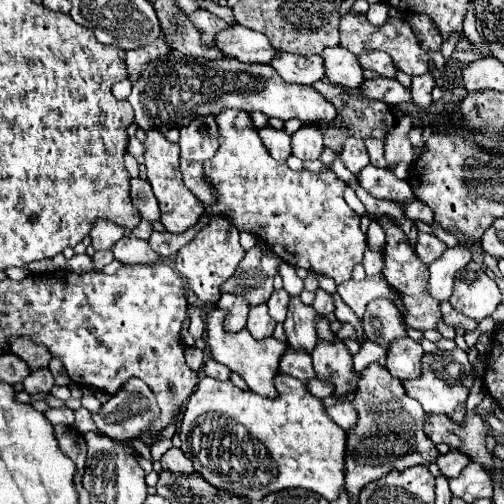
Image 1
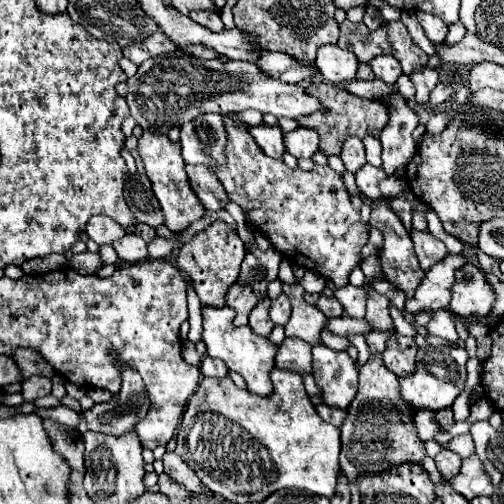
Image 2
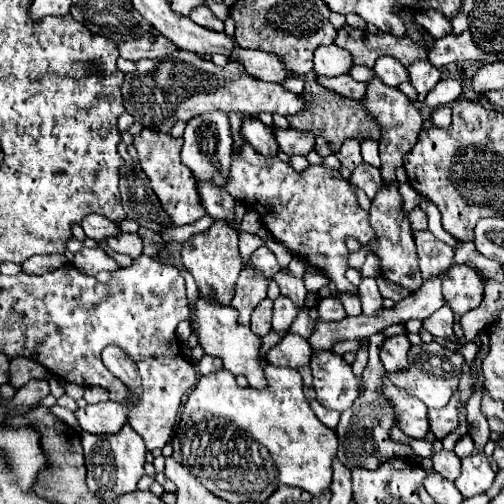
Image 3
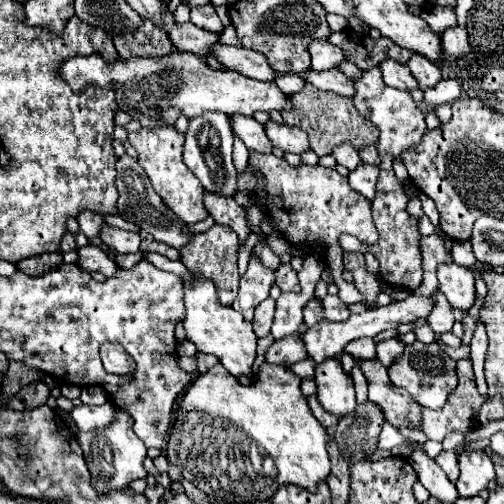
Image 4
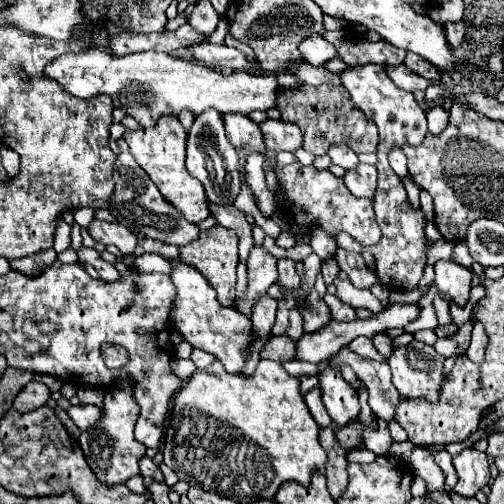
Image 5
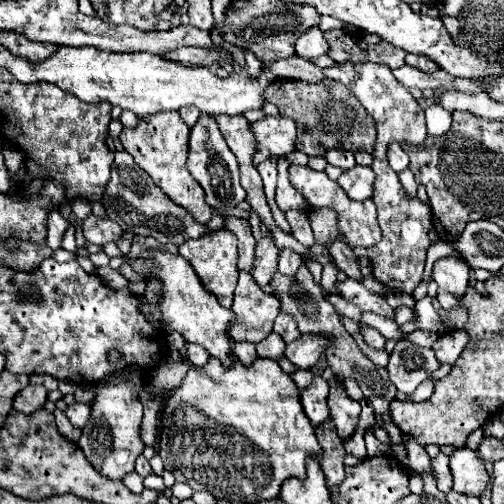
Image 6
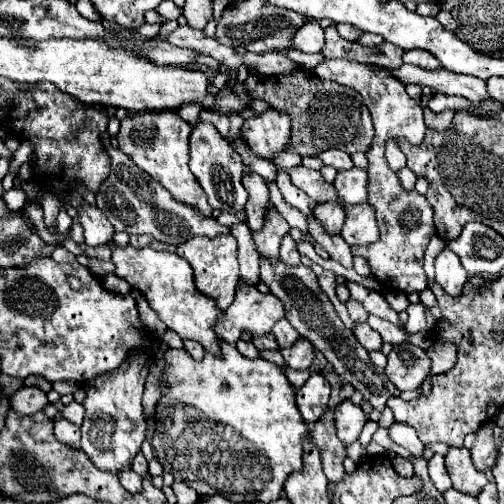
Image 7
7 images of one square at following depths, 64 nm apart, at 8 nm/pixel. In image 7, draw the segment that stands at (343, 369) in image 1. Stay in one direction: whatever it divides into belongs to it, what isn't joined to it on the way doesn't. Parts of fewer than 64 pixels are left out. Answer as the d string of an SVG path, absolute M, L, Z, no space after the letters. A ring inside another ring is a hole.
M344 400L338 410L336 410L336 428L338 428L338 436L344 442L344 446L350 446L352 442L358 440L364 424L368 422L364 410L356 404L352 404L350 400Z

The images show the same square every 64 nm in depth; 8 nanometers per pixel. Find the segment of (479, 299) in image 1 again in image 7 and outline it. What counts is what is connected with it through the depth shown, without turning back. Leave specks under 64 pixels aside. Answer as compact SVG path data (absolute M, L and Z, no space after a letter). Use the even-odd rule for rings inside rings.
M444 248L438 256L436 256L436 282L450 294L450 296L460 296L462 286L468 280L468 274L464 272L458 256Z

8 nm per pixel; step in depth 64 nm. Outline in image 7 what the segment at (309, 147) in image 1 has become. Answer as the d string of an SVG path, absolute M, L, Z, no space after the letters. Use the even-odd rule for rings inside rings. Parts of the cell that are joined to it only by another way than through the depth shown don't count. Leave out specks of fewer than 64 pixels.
M274 108L250 118L244 122L244 140L248 142L250 150L260 156L260 158L272 158L276 152L282 152L288 144L288 138L290 138L290 118L284 114L284 112L278 112Z

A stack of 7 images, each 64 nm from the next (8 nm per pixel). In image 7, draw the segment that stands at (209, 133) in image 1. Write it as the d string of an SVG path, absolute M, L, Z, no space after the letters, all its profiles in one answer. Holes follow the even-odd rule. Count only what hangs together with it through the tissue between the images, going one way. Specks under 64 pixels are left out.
M200 122L192 134L190 134L190 170L204 188L208 202L214 210L236 214L244 210L244 204L248 200L248 192L244 190L240 178L242 178L242 160L232 150L232 146L216 132L216 128L208 122Z

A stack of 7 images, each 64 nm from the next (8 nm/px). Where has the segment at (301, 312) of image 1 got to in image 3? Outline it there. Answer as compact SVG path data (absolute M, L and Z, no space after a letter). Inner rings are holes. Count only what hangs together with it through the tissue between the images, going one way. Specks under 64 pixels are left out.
M278 272L278 274L274 276L274 280L276 280L276 284L280 286L280 292L282 292L284 296L292 298L296 304L304 304L304 298L306 298L308 290L304 288L302 278L296 278L296 276L288 274L288 272ZM304 306L304 308L300 310L300 314L298 314L298 318L294 320L294 324L292 324L290 332L300 334L302 338L308 338L308 336L312 334L312 328L314 328L314 322L310 320L310 316L308 316L308 308Z

